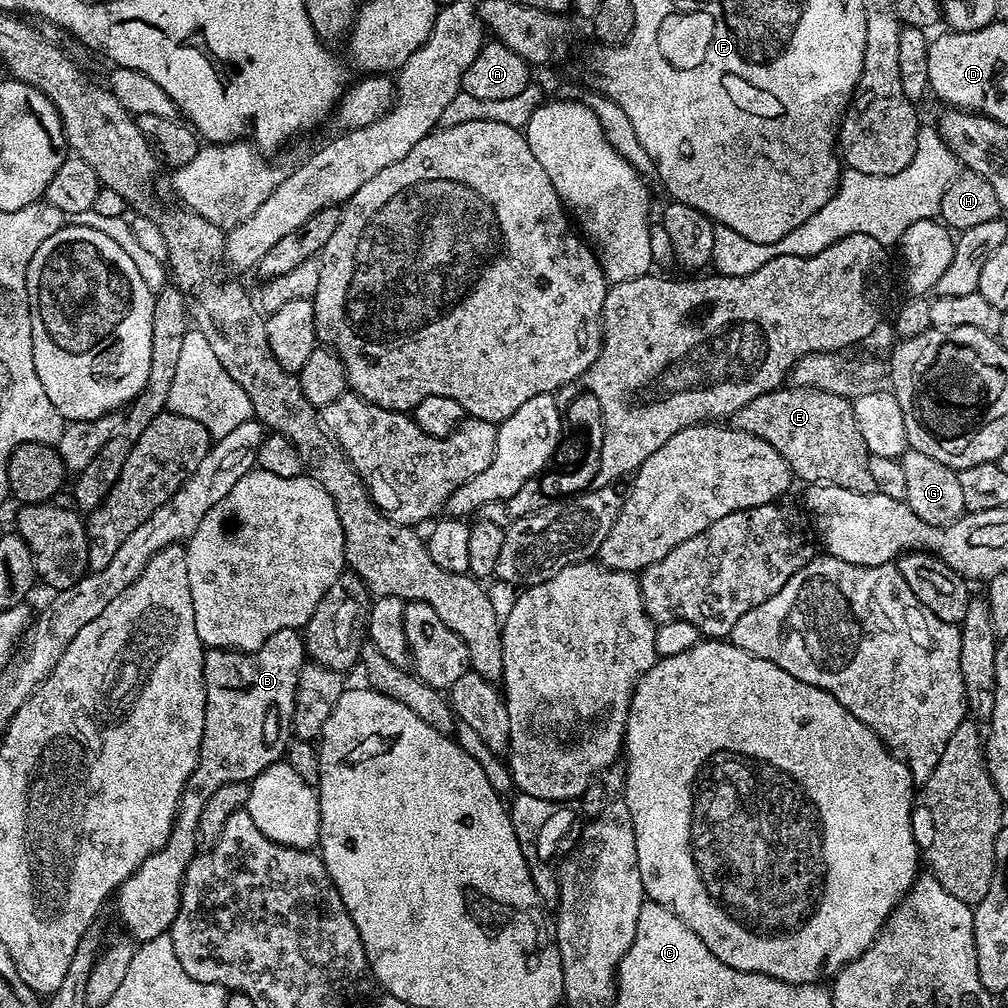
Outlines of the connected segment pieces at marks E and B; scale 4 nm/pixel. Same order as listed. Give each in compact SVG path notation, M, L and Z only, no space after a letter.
M781 386L772 392L762 394L730 417L731 427L742 430L746 434L754 434L762 438L762 442L770 442L782 458L792 468L793 477L804 479L805 485L837 484L846 490L855 492L875 492L874 474L870 474L870 462L866 442L862 442L862 430L858 430L858 422L854 422L852 400L847 396L839 396L821 388L801 388L799 386Z
M295 628L278 630L278 634L270 634L270 638L266 638L266 642L262 642L262 646L258 646L258 650L254 650L253 652L234 652L231 648L210 648L205 651L204 689L206 690L206 718L204 719L204 729L202 730L200 753L198 754L198 762L194 766L194 774L190 774L190 778L186 782L186 786L178 798L176 817L172 820L170 838L166 838L166 842L158 851L146 857L142 862L142 866L138 866L138 870L134 870L134 874L130 878L126 878L126 882L122 882L114 893L114 901L116 900L116 916L124 923L125 930L133 936L133 938L131 937L133 941L143 942L158 938L159 935L167 933L169 929L171 929L174 918L178 912L178 906L180 905L180 888L184 884L186 866L190 864L197 854L196 834L198 832L198 814L202 814L202 806L206 806L210 794L214 794L214 790L218 790L218 786L222 786L226 782L251 782L255 776L262 774L262 770L266 770L266 766L277 763L277 761L287 753L289 743L293 739L292 715L294 714L294 698L296 697L296 687L298 686L298 674L303 670L305 663L306 653L304 650L304 638Z

